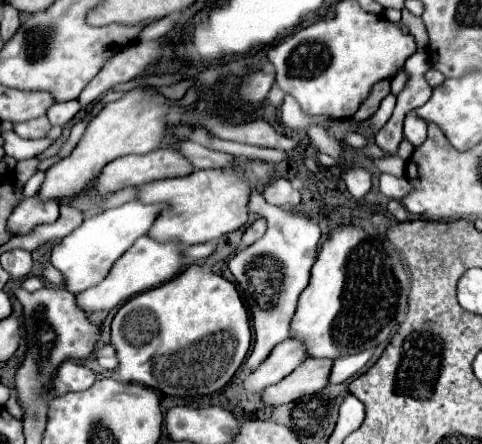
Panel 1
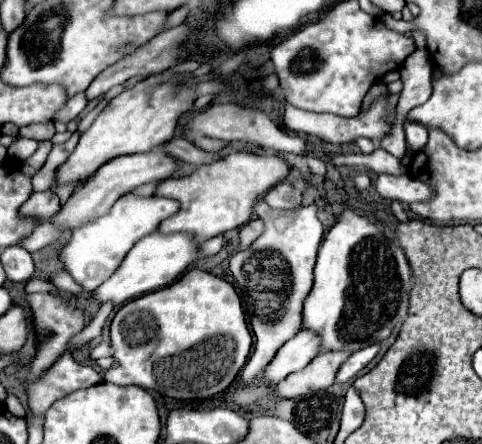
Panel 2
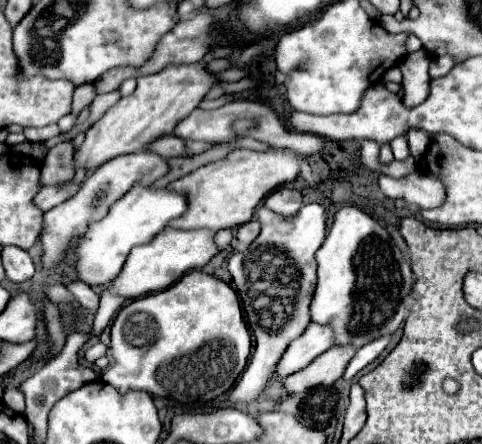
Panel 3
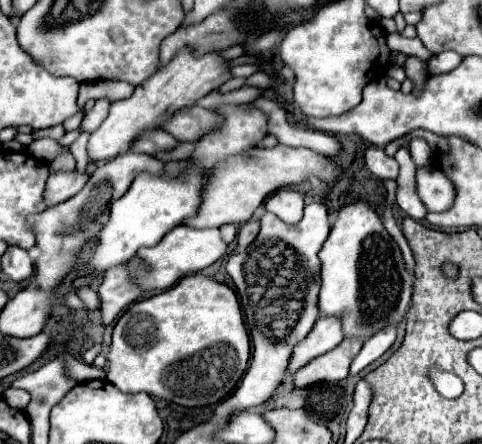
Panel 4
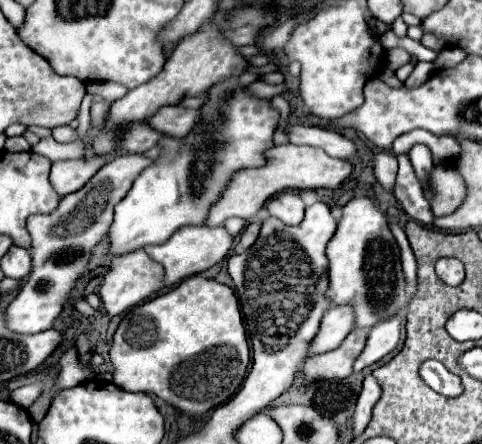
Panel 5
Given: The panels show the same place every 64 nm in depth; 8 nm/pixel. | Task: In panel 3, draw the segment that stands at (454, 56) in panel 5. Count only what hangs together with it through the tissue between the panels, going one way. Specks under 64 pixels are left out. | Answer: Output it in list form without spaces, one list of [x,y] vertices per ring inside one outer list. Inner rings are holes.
[[[434,58],[430,64],[430,76],[432,78],[444,76],[452,66],[454,66],[454,60],[450,60],[450,58]]]

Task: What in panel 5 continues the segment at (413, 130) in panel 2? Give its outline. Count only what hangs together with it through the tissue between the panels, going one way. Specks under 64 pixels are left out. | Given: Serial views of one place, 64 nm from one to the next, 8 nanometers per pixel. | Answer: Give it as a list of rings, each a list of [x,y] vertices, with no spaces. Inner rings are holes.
[[[416,144],[412,150],[410,150],[410,162],[420,178],[422,184],[426,184],[426,178],[428,178],[428,172],[434,168],[434,158],[432,158],[432,152],[428,146],[424,144]]]

